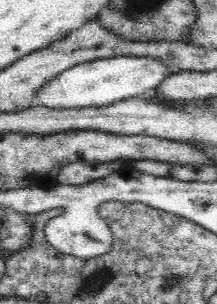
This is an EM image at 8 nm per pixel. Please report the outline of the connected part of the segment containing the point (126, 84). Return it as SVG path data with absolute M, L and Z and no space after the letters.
M111 57L73 65L51 77L36 90L32 105L46 109L84 109L104 107L112 103L152 91L170 72L178 69L166 67L151 57Z

